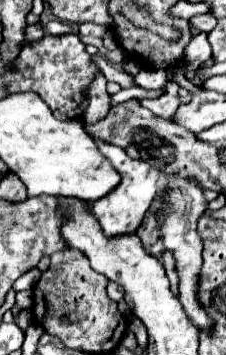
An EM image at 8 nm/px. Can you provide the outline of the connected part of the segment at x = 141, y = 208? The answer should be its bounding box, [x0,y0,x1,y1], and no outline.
[92,143,162,239]

